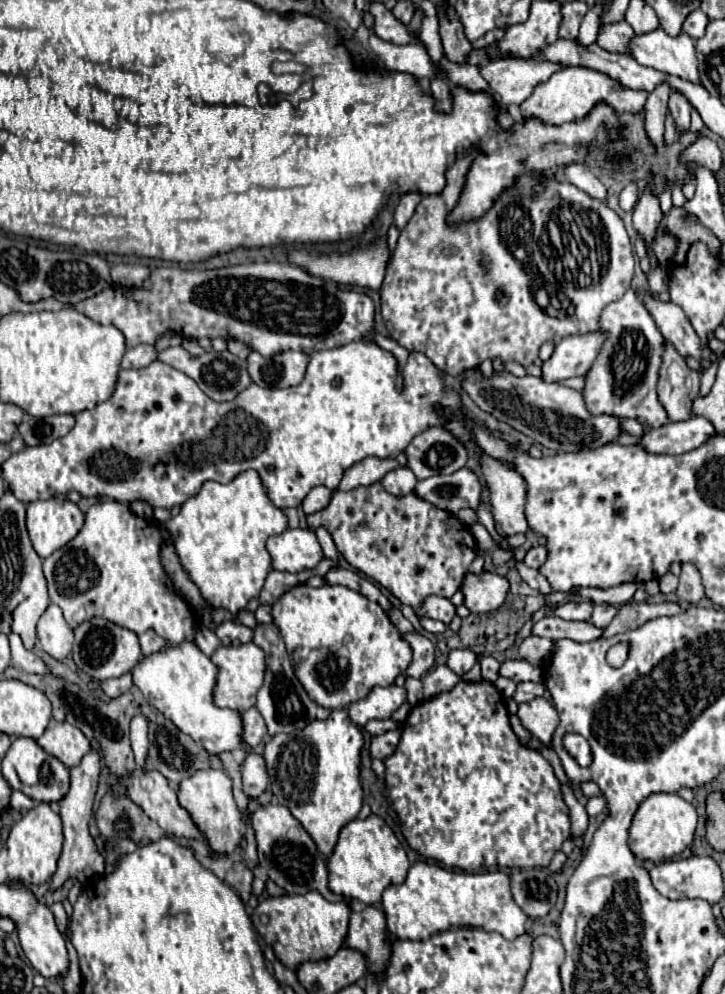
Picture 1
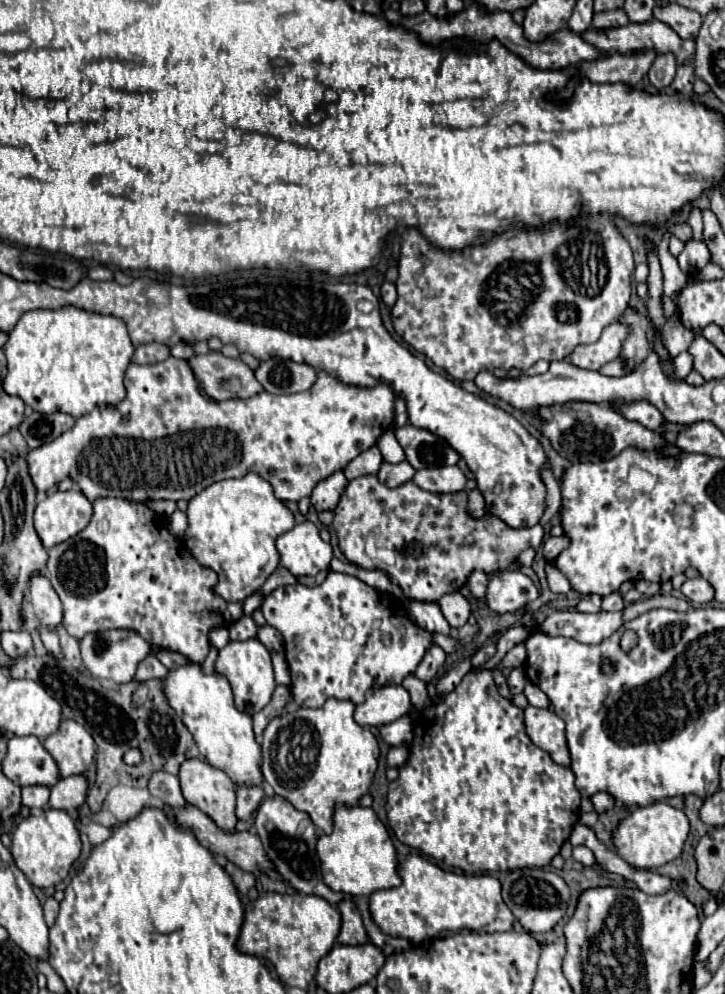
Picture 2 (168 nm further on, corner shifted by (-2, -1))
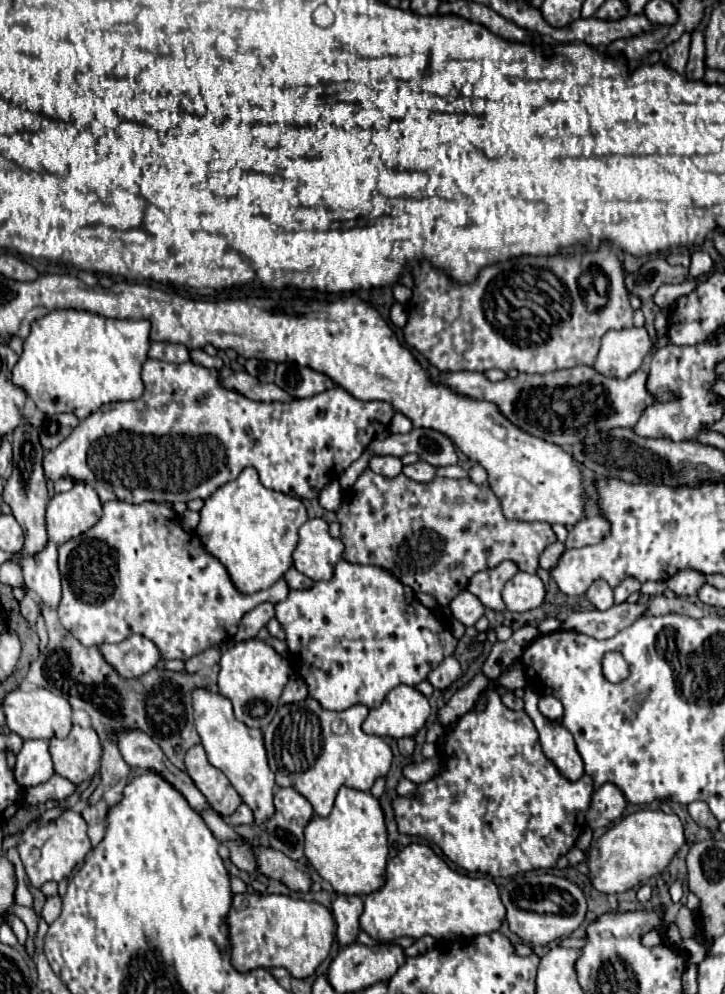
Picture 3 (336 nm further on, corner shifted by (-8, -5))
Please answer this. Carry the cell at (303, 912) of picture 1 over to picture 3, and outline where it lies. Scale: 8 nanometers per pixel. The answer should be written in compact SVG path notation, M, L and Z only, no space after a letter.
M237 894L233 896L233 906L227 916L229 940L231 940L231 962L239 972L249 972L253 968L273 968L283 966L295 978L309 978L315 974L319 964L329 956L335 942L335 922L329 908L319 902L295 900L281 894Z

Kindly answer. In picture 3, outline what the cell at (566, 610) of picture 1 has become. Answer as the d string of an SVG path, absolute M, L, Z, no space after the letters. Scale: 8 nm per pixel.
M605 580L593 582L591 588L587 590L587 598L597 610L609 610L613 606L613 590Z

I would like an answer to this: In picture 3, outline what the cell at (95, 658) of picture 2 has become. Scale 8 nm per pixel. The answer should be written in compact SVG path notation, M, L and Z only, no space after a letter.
M139 634L129 636L119 644L101 644L99 650L105 662L109 662L121 678L139 678L141 674L153 670L161 658L157 646Z

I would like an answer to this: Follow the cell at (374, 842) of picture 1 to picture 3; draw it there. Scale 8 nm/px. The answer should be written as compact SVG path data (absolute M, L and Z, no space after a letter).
M341 788L329 818L313 816L313 820L305 828L305 856L309 860L309 866L323 880L327 880L337 894L371 894L373 890L377 890L377 886L385 882L385 862L389 856L387 830L385 830L385 820L379 800L373 798L369 792Z

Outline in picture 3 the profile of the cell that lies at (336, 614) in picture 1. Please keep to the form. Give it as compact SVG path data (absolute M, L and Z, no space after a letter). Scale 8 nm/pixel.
M337 562L333 578L315 582L311 590L291 590L287 600L275 604L275 618L287 634L289 662L301 674L309 688L309 696L325 710L347 710L349 706L363 704L369 710L381 706L385 694L393 686L415 686L445 658L451 656L457 640L451 630L425 608L409 586L403 586L387 570L375 566L359 566L351 562Z

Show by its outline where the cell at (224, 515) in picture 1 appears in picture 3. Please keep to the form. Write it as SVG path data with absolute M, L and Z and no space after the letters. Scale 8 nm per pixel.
M245 468L239 478L233 482L227 482L225 486L217 488L201 508L201 520L197 526L197 536L201 538L201 544L205 550L215 556L227 570L235 584L235 588L241 594L255 594L259 590L267 590L271 584L275 584L291 566L291 554L297 546L297 532L307 522L307 510L303 502L295 496L287 496L275 490L267 490L257 476L255 468Z

